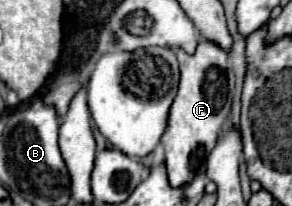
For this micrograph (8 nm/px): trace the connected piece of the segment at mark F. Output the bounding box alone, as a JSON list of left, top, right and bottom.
[162,39,234,187]

